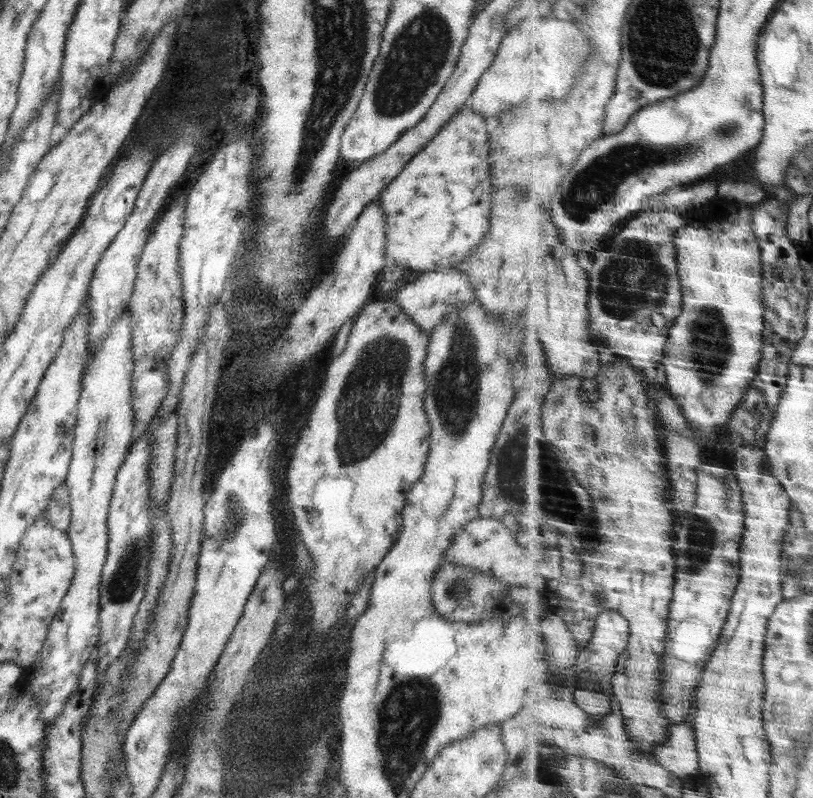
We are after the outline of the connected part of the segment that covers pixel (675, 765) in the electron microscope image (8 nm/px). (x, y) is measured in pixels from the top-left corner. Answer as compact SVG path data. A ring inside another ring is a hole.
M693 722L674 724L670 738L656 748L655 760L683 779L698 776L701 760L696 732Z

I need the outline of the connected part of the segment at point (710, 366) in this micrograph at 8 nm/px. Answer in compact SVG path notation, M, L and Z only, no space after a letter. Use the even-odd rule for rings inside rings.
M718 200L708 205L706 214L694 214L694 222L682 227L678 234L677 248L680 260L680 278L682 290L684 290L684 310L682 316L676 321L676 326L670 330L669 347L664 364L667 368L669 382L666 386L680 406L683 416L686 418L698 439L704 439L711 444L720 438L722 428L726 428L738 410L738 406L744 402L746 394L753 391L752 383L760 372L760 362L764 359L764 330L766 330L766 305L764 305L764 257L762 257L762 244L758 241L756 229L754 229L755 206L741 205Z

